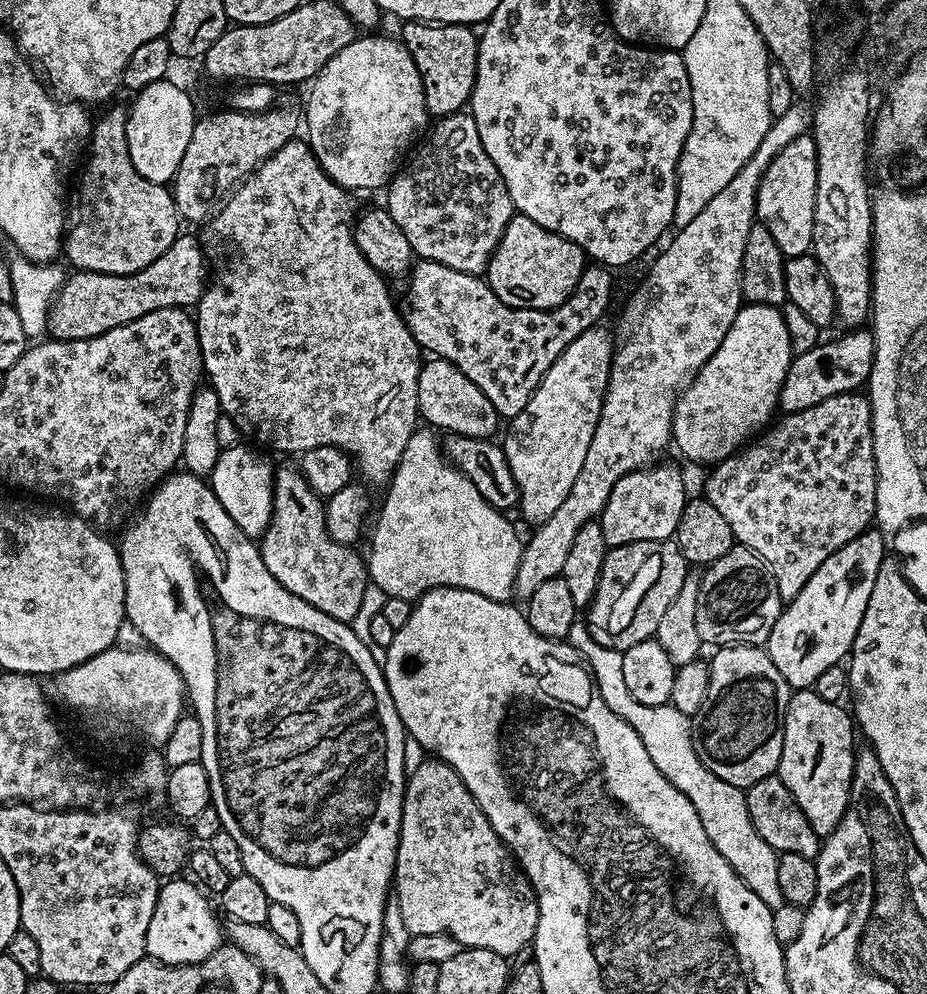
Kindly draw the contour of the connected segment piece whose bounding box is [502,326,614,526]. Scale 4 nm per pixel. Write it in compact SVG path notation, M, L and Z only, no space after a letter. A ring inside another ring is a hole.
M604 326L578 334L560 357L546 370L540 385L534 390L530 402L518 415L511 417L508 433L502 439L506 462L510 462L510 474L520 488L521 512L532 526L546 522L570 494L586 450L590 450L590 438L594 438L596 423L604 405L604 392L612 370L614 339Z

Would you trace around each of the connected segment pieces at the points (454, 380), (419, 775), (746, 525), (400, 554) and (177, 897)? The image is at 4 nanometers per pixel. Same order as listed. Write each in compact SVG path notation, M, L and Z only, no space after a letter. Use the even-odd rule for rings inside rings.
M432 358L421 363L420 373L418 374L418 406L420 416L433 429L441 428L441 433L452 433L458 436L469 436L479 440L487 440L495 437L496 427L502 424L502 418L494 410L494 402L458 370L448 360Z
M426 758L418 770L407 773L404 785L404 805L402 806L402 826L398 838L398 854L396 855L396 875L394 877L394 894L398 898L398 907L402 909L402 922L406 922L406 930L414 936L422 934L448 934L455 938L465 948L485 948L494 950L494 954L502 954L509 958L523 947L531 945L536 939L536 927L538 926L538 914L540 907L536 901L536 892L532 889L532 883L528 881L527 874L520 869L515 856L512 855L507 844L503 844L486 814L478 806L478 802L466 790L462 778L458 778L456 771L445 760Z
M859 391L826 398L826 402L810 406L810 410L790 412L779 418L747 447L727 456L709 471L712 473L704 484L703 495L730 522L733 541L750 549L770 570L781 601L787 602L810 582L810 574L834 550L869 531L876 518L876 459L872 404Z
M417 430L413 432L410 442L406 442L406 450L402 450L402 458L396 464L396 470L392 474L392 479L387 485L388 493L384 496L384 505L380 508L380 517L376 520L376 529L372 532L372 549L366 552L366 567L368 569L368 579L385 591L387 597L406 598L413 602L420 599L430 590L435 588L461 588L462 590L474 590L474 594L482 594L491 600L507 601L513 595L514 574L518 574L518 562L520 561L520 550L522 547L522 536L516 533L516 528L507 520L505 513L499 508L491 508L478 494L474 482L470 478L462 475L457 468L453 468L448 463L447 456L442 451L442 444L439 439L435 440L431 436L431 431L423 432Z
M165 879L160 885L158 902L154 906L154 915L150 917L150 927L146 929L145 953L160 964L197 964L210 958L210 954L214 954L214 950L218 950L222 943L222 924L220 928L221 917L214 904L214 909L212 909L212 904L207 899L211 900L191 879Z

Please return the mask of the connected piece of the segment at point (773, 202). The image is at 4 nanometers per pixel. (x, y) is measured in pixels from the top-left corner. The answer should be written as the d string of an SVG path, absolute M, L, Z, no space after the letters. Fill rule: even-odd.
M811 134L794 138L794 142L782 146L774 162L766 166L766 174L762 174L756 195L756 218L762 226L766 226L766 230L770 230L774 242L778 242L778 250L782 250L785 258L811 253L817 178L816 143Z

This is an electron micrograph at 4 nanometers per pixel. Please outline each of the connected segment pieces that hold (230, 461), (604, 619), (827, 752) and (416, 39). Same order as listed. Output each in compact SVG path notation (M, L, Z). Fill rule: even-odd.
M247 443L236 444L233 448L225 447L214 466L210 483L218 502L234 518L234 522L245 534L253 538L264 535L272 522L272 481L274 464L255 452L255 447ZM252 447L252 448L247 448Z
M675 539L630 542L626 546L609 548L602 562L602 574L586 608L588 611L586 623L594 642L623 653L630 646L638 646L638 642L653 639L658 630L658 622L664 617L674 598L678 596L678 590L682 589L682 584L689 573L689 562L680 552Z
M796 690L784 719L778 775L782 782L786 782L790 794L794 794L798 806L802 806L802 814L806 814L810 826L814 826L821 838L829 836L838 822L842 822L842 814L846 814L848 809L848 795L852 792L858 741L853 717L844 707L843 703L818 698L815 690Z
M409 20L401 28L404 29L398 36L410 58L414 58L414 66L418 66L429 117L439 118L461 111L471 101L474 90L478 66L477 33L466 24L433 24L422 20Z

